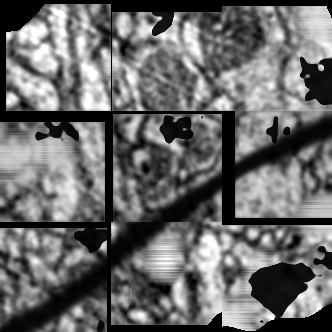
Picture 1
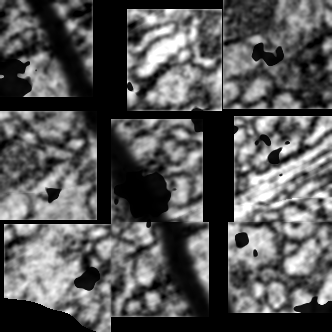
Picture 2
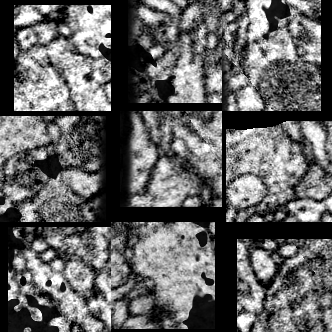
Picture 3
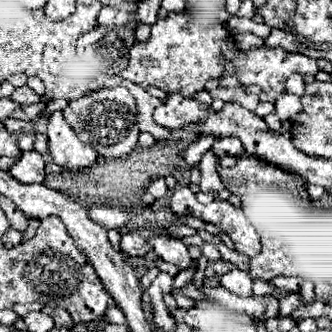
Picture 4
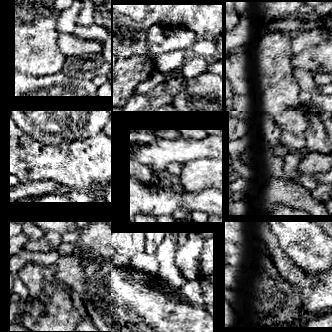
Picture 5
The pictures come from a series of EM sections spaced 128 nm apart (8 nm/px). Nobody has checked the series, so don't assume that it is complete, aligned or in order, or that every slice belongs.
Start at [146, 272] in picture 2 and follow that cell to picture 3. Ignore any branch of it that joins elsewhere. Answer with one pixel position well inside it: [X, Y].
[139, 153]

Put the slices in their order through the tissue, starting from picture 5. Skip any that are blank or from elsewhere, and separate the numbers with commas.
5, 1, 3, 4, 2

